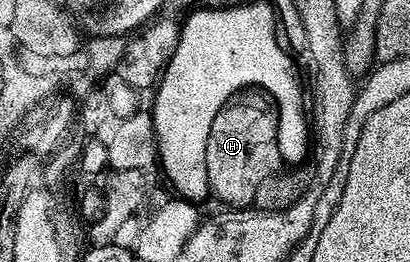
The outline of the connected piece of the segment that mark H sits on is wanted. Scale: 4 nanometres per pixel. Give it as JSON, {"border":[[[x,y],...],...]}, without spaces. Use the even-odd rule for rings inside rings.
{"border":[[[246,82],[246,85],[227,93],[222,104],[214,111],[207,126],[206,141],[203,141],[206,192],[214,193],[214,197],[222,197],[222,202],[230,201],[230,205],[247,205],[251,211],[271,213],[281,213],[301,199],[304,195],[302,181],[298,181],[298,177],[290,177],[290,165],[298,165],[298,160],[286,157],[280,148],[281,114],[282,101],[278,101],[278,93],[274,93],[274,89],[266,89],[266,85]]]}

